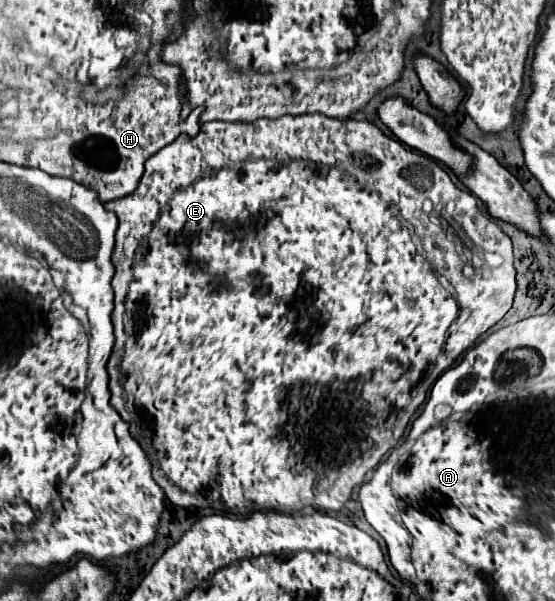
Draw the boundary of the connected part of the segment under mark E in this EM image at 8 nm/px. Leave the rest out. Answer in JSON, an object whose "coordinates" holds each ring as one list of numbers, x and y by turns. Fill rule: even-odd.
{"coordinates":[[285,115,285,117,281,117,281,119,259,119,259,121,253,121,253,123,227,123,227,121,211,121,211,123,205,123,205,125,203,125,203,127,201,127,201,131,199,131,199,135,197,135,197,137,193,137,193,139,191,139,191,137,185,137,185,135,181,135,181,137,177,137,177,139,175,139,175,141,173,141,173,143,171,143,171,145,167,145,167,147,163,147,163,149,161,149,161,151,159,151,159,153,157,153,157,155,153,155,153,159,149,159,149,163,145,163,145,173,143,173,143,177,141,177,141,183,139,183,139,187,137,187,137,191,133,191,133,193,131,193,131,195,127,195,127,197,121,197,121,199,115,199,115,201,109,201,109,203,105,203,105,209,109,209,109,211,113,211,113,213,115,213,115,215,117,215,117,217,119,217,119,229,117,229,117,241,115,241,115,251,113,251,113,263,115,263,115,267,117,267,117,269,119,269,119,271,117,271,117,273,115,273,115,277,113,277,113,278,112,278,112,281,111,281,111,286,112,286,112,288,113,288,113,291,114,291,114,300,113,300,113,303,114,303,114,309,113,309,113,311,112,311,112,315,111,315,111,319,112,319,112,323,113,323,113,315,125,315,125,325,127,325,127,335,129,335,129,337,127,337,127,343,125,343,125,355,123,355,123,369,125,369,125,375,127,375,127,379,125,379,125,395,127,395,127,407,133,407,133,403,139,403,139,405,137,405,137,407,139,407,139,409,141,409,141,411,135,411,135,413,133,413,133,417,135,417,135,421,139,421,139,425,147,425,147,427,149,427,149,429,151,429,151,433,153,433,153,439,151,439,151,445,153,445,153,449,155,449,155,459,153,459,153,461,155,461,155,463,157,463,157,471,161,471,161,475,165,475,165,479,169,479,169,483,173,483,173,485,177,485,177,487,181,487,181,489,183,489,183,491,187,491,187,493,189,493,189,495,193,495,193,497,195,497,195,499,197,499,197,509,203,509,203,507,215,507,215,509,219,509,219,511,235,511,235,515,247,515,247,513,255,513,255,511,281,511,281,513,297,513,297,511,301,511,301,509,303,509,303,507,305,507,305,505,313,505,313,507,315,507,315,505,317,505,317,503,315,503,315,497,317,497,317,499,319,499,319,495,323,495,323,497,325,497,325,491,331,491,331,487,333,487,333,485,337,485,337,493,351,493,351,491,353,491,353,487,357,487,357,485,361,485,361,483,363,483,363,481,365,481,365,475,367,475,367,473,365,473,365,459,361,459,361,455,365,455,365,453,367,453,367,451,369,451,369,455,377,455,377,451,385,451,385,453,387,453,387,451,389,451,389,449,393,449,393,447,397,447,397,443,399,443,399,439,401,439,401,435,403,435,403,431,405,431,405,427,407,427,407,423,409,423,409,417,411,417,411,415,413,415,413,413,415,413,415,411,417,411,417,409,419,409,419,405,421,405,421,403,423,403,423,401,425,401,425,391,427,391,427,389,429,389,429,387,431,387,431,381,433,381,433,377,431,377,431,371,433,371,433,367,435,367,435,361,437,361,437,357,439,357,439,353,441,353,441,349,443,349,443,345,445,345,445,357,443,357,443,359,445,359,445,361,447,361,447,363,455,363,455,359,457,359,457,357,459,357,459,355,461,355,461,353,463,353,463,351,467,351,467,349,469,349,469,347,471,347,471,345,473,345,473,343,475,343,475,341,477,341,477,339,479,339,479,337,481,337,481,335,483,335,483,333,485,333,485,331,489,331,489,329,491,329,491,327,493,327,493,325,495,325,495,323,497,323,497,321,499,321,499,319,503,319,503,317,505,317,505,313,507,313,507,311,509,311,509,309,511,309,511,303,513,303,513,295,515,295,515,293,516,293,516,289,517,289,517,282,516,282,516,270,515,270,515,267,514,267,514,254,513,254,513,251,511,251,511,239,509,239,509,237,507,237,507,235,505,235,505,233,503,233,503,231,501,231,501,229,499,229,499,225,497,225,497,223,495,223,495,221,491,221,491,219,489,219,489,217,485,217,485,215,483,215,483,213,481,213,481,211,479,211,479,207,477,207,477,199,475,199,475,197,473,197,473,195,471,195,471,193,467,193,467,191,461,191,461,189,457,189,457,187,455,187,455,183,453,183,453,181,451,181,451,177,449,177,449,175,447,175,447,173,445,173,445,171,443,171,443,169,441,169,441,167,439,167,439,165,437,165,437,163,435,163,435,161,433,161,433,159,429,159,429,157,427,157,427,155,423,155,423,153,419,153,419,151,415,151,415,149,409,149,409,147,407,147,407,145,403,145,403,143,401,143,401,141,397,141,397,139,391,139,391,137,387,137,387,135,385,135,385,133,381,133,381,129,379,129,379,127,375,127,375,125,373,125,373,123,369,123,369,121,355,121,355,119,349,119,349,121,341,121,341,119,331,119,331,117,321,117,321,115],[145,235,149,235,149,245,141,245,141,247,139,247,139,249,137,249,137,245,139,245,139,243,141,243,141,239,143,239,143,237,145,237],[457,251,464,251,464,252,465,252,465,253,466,253,466,256,467,256,467,258,468,258,468,259,469,259,469,260,470,260,470,262,471,262,471,264,470,264,470,265,471,265,471,266,472,266,472,267,474,267,474,269,475,269,475,273,473,273,473,275,472,275,472,277,465,277,465,276,463,276,463,274,462,274,462,268,460,268,460,267,462,267,462,265,464,265,464,263,463,263,463,262,462,262,462,261,461,261,461,260,460,260,460,256,459,256,459,254,458,254,458,252,457,252],[223,459,247,459,247,461,253,461,253,465,255,465,255,467,253,467,253,469,255,469,255,475,253,475,253,483,249,483,249,487,247,487,247,485,245,485,245,487,235,487,235,497,233,497,233,495,229,495,229,497,231,497,231,501,225,501,225,499,223,499,223,495,221,495,221,481,219,481,219,477,217,477,217,467,219,467,219,461,223,461],[339,477,345,477,345,483,337,483,337,479,339,479],[265,489,273,489,273,495,263,495,263,491,265,491]]}

